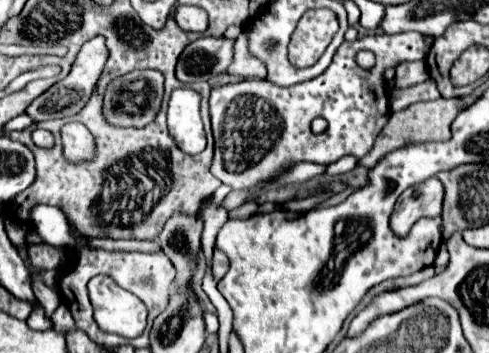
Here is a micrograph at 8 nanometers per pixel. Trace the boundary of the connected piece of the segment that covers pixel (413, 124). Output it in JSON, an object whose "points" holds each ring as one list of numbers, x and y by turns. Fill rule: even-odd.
{"points":[[438,98,434,102,416,102,400,112,394,112,390,116,388,124,384,126,384,130,376,138,374,154,364,156,358,164,370,168,370,166,374,166,374,162,380,160,380,156,384,156,392,150,400,150,402,146,408,146,412,142,446,142,450,138,450,124,454,122,454,118,458,116,460,110,462,110,462,102,458,98,450,98,450,100]]}

